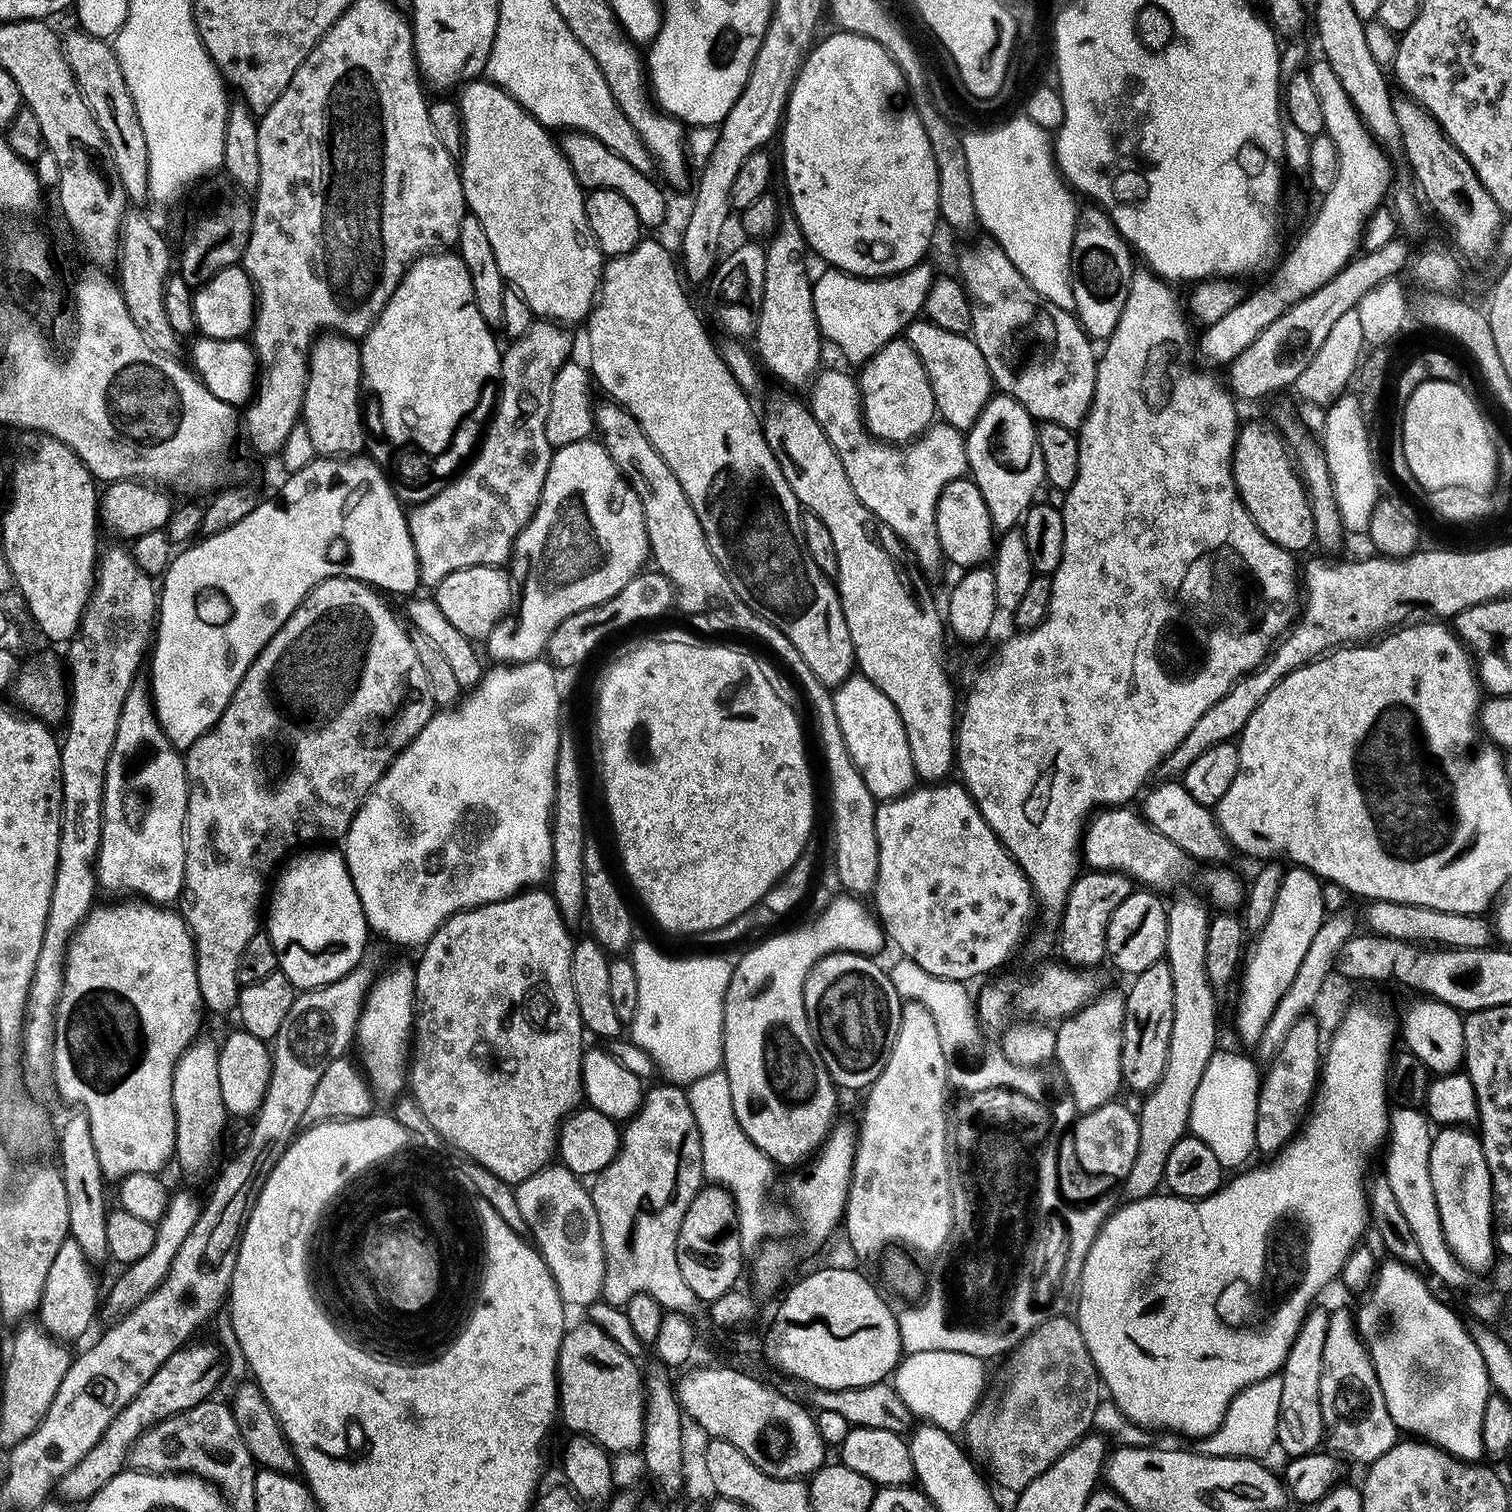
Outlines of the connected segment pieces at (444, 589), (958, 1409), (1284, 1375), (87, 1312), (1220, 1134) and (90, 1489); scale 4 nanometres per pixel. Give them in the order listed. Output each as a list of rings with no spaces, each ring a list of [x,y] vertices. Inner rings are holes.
[[[470,566],[446,574],[442,582],[435,585],[434,599],[439,610],[457,630],[462,630],[469,640],[483,641],[494,630],[494,626],[509,615],[514,604],[514,580],[504,573],[503,567]],[[509,607],[509,608],[508,608]]]
[[[918,1352],[905,1355],[892,1375],[892,1385],[904,1402],[908,1411],[917,1419],[933,1424],[944,1432],[959,1433],[977,1407],[980,1392],[980,1370],[983,1359],[960,1352]]]
[[[1313,1307],[1308,1315],[1304,1317],[1302,1326],[1298,1330],[1298,1334],[1294,1338],[1294,1342],[1290,1346],[1290,1350],[1284,1359],[1284,1366],[1279,1373],[1278,1382],[1279,1400],[1278,1418],[1276,1420],[1276,1442],[1279,1451],[1285,1452],[1285,1457],[1299,1458],[1302,1456],[1310,1456],[1313,1452],[1321,1447],[1322,1441],[1325,1439],[1324,1419],[1322,1418],[1322,1402],[1320,1401],[1320,1375],[1322,1374],[1322,1350],[1326,1344],[1326,1326],[1328,1325],[1329,1309]]]
[[[66,1239],[54,1262],[47,1272],[45,1289],[42,1290],[38,1309],[39,1323],[43,1331],[60,1342],[76,1340],[92,1324],[92,1315],[98,1312],[98,1300],[96,1304],[96,1284],[92,1281],[93,1269],[89,1261],[85,1260],[78,1242]],[[89,1268],[89,1269],[88,1269]],[[44,1323],[44,1324],[43,1324]]]
[[[1217,1050],[1212,1053],[1202,1080],[1194,1090],[1192,1109],[1188,1115],[1191,1135],[1206,1142],[1206,1146],[1214,1150],[1214,1158],[1218,1158],[1218,1162],[1226,1170],[1236,1170],[1247,1165],[1252,1152],[1257,1151],[1256,1107],[1260,1093],[1259,1077],[1258,1068],[1256,1072],[1256,1064],[1250,1057],[1243,1056],[1240,1052]]]
[[[212,1342],[196,1343],[189,1343],[174,1354],[170,1354],[170,1358],[166,1358],[166,1362],[158,1366],[154,1378],[150,1378],[150,1382],[146,1382],[146,1386],[142,1386],[136,1397],[116,1415],[114,1422],[110,1422],[110,1426],[104,1431],[98,1443],[63,1478],[56,1481],[55,1495],[60,1495],[57,1497],[64,1504],[74,1506],[76,1503],[79,1505],[81,1502],[91,1500],[110,1478],[114,1478],[122,1471],[129,1459],[132,1446],[140,1435],[168,1417],[177,1416],[180,1412],[198,1406],[215,1393],[212,1391],[217,1391],[221,1383],[221,1349]]]

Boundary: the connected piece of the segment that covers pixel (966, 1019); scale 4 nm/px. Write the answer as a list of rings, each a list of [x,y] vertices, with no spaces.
[[[901,957],[894,966],[889,967],[888,973],[895,989],[901,994],[901,997],[912,1000],[916,999],[930,1010],[931,1017],[934,1018],[934,1024],[938,1027],[938,1040],[941,1043],[943,1057],[947,1062],[948,1081],[953,1086],[959,1086],[963,1093],[970,1093],[990,1089],[990,1087],[999,1085],[1001,1080],[998,1075],[990,1072],[985,1077],[982,1074],[976,1074],[968,1068],[957,1065],[960,1062],[960,1046],[968,1041],[972,1042],[976,1038],[977,1030],[980,1030],[979,1017],[976,1015],[975,1001],[972,994],[969,994],[969,988],[963,981],[952,979],[939,979],[931,975],[928,971],[922,970],[917,963],[908,957]]]

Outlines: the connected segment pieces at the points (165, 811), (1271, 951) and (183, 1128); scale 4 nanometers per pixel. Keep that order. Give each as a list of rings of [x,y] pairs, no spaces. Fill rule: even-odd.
[[[148,740],[141,746],[140,752],[144,755],[144,760],[140,760],[136,764],[136,768],[140,773],[137,776],[123,776],[116,770],[109,770],[104,776],[104,821],[102,822],[102,838],[100,839],[100,855],[96,857],[96,874],[101,885],[104,884],[108,888],[129,888],[137,897],[143,898],[148,902],[155,902],[160,906],[171,905],[171,900],[175,898],[184,888],[184,837],[186,835],[186,817],[188,815],[188,778],[185,775],[184,765],[181,757],[170,751],[167,743],[156,745],[154,741]],[[115,792],[124,792],[117,800],[112,800]]]
[[[1303,866],[1287,869],[1268,918],[1261,931],[1251,939],[1240,972],[1240,992],[1234,1024],[1239,1038],[1248,1046],[1259,1045],[1282,995],[1290,988],[1305,960],[1306,952],[1325,918],[1322,902],[1323,883]]]
[[[197,1039],[182,1053],[172,1075],[172,1105],[176,1115],[174,1160],[188,1176],[213,1175],[212,1166],[224,1136],[224,1123],[230,1120],[230,1113],[222,1102],[222,1086],[218,1086],[219,1057],[217,1041]]]

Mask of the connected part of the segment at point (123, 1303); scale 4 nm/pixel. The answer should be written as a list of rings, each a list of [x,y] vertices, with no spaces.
[[[184,1190],[171,1193],[163,1217],[157,1224],[151,1250],[138,1262],[127,1265],[127,1268],[123,1271],[125,1273],[113,1284],[105,1304],[103,1301],[103,1311],[105,1308],[107,1314],[112,1316],[111,1318],[124,1315],[138,1302],[150,1295],[165,1280],[165,1276],[173,1264],[175,1254],[177,1254],[179,1247],[186,1240],[186,1235],[190,1234],[190,1230],[193,1229],[197,1218],[200,1216],[200,1209],[199,1201],[196,1202],[190,1193]]]

